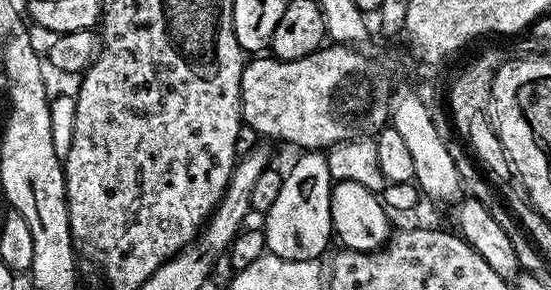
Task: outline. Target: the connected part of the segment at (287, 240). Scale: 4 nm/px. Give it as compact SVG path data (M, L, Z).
M308 150L292 164L292 169L287 169L282 190L274 206L263 217L262 231L267 251L278 258L287 260L320 260L323 252L328 248L328 239L333 239L332 215L330 214L330 198L332 197L332 185L334 181L327 166L327 158L323 151Z

